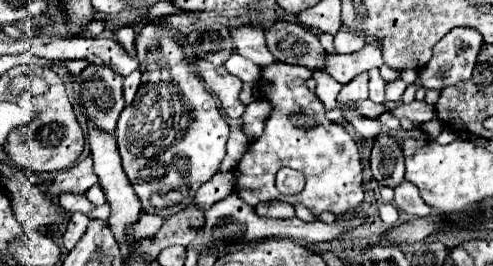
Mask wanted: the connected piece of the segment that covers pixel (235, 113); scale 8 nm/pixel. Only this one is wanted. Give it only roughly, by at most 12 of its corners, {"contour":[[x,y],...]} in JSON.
{"contour":[[195,58],[205,86],[219,98],[225,114],[241,118],[243,82],[225,66]]}

